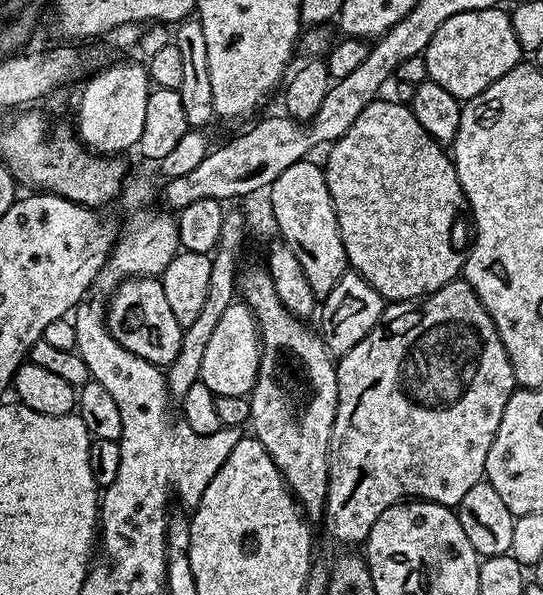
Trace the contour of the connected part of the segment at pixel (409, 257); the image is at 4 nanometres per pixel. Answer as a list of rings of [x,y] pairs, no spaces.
[[[376,98],[373,103],[366,105],[366,109],[362,109],[362,113],[358,113],[358,119],[346,129],[346,133],[327,148],[328,160],[323,160],[322,166],[349,268],[361,275],[386,301],[420,301],[425,295],[433,295],[435,291],[442,289],[442,285],[461,274],[462,255],[452,248],[452,226],[456,223],[456,210],[462,207],[462,192],[451,154],[434,137],[430,137],[430,133],[426,133],[422,125],[418,125],[418,117],[414,117],[407,102],[391,103],[384,98]]]

